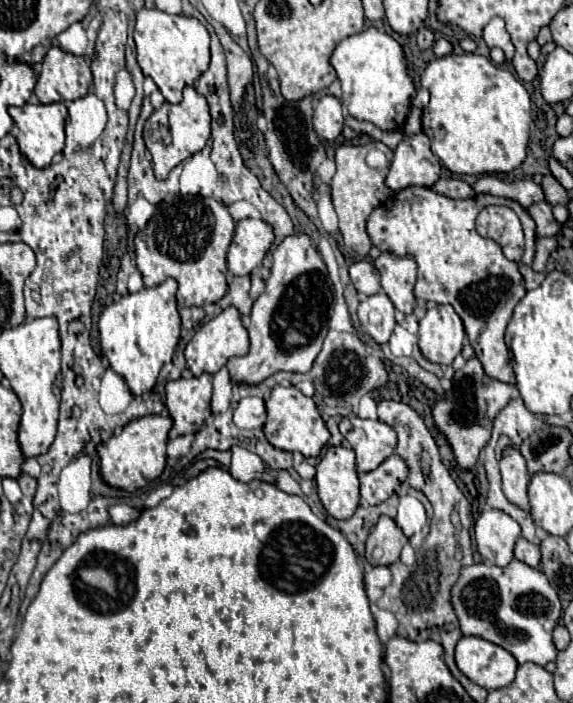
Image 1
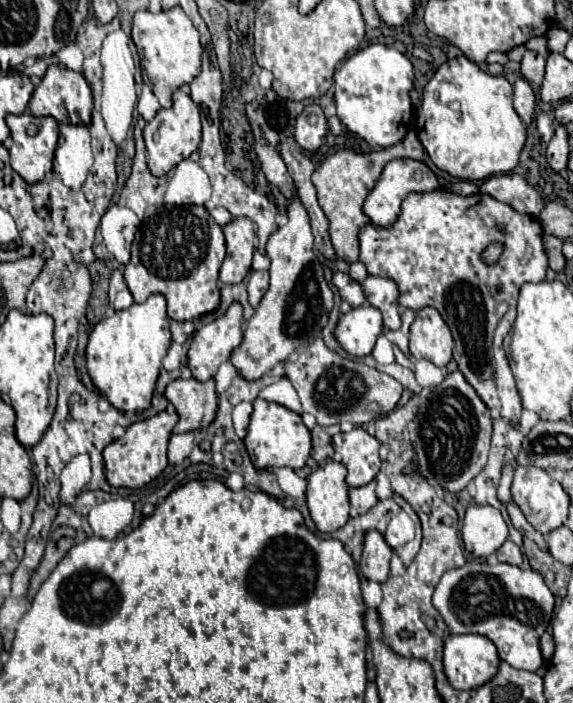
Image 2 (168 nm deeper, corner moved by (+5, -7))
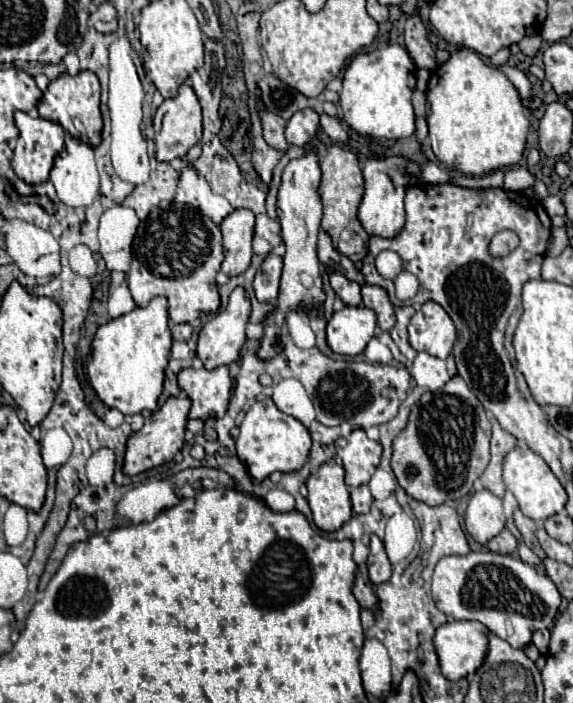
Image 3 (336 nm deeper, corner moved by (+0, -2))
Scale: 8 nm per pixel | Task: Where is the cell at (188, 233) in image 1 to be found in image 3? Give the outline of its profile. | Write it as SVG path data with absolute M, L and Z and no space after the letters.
M169 202L167 206L155 206L137 228L137 236L133 240L133 262L127 272L127 284L137 306L147 306L147 302L155 296L165 296L169 300L169 318L173 322L193 322L201 314L217 312L221 306L215 276L221 268L223 258L225 254L219 226L193 206Z

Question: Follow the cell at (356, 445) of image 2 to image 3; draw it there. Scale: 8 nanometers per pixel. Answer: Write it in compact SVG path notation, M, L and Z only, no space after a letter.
M355 428L349 438L339 438L335 442L337 456L345 466L345 484L361 486L367 484L379 466L381 460L381 444L367 438L363 428Z

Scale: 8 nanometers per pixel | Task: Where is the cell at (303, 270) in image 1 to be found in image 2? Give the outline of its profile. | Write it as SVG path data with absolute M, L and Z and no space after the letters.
M294 195L294 199L290 201L286 217L288 217L286 225L278 227L270 235L268 245L266 245L266 253L272 259L272 265L270 265L270 289L266 291L266 295L262 297L256 313L248 321L248 327L244 331L244 339L242 339L240 347L234 349L234 353L230 357L230 361L240 371L240 375L244 379L248 379L248 381L260 379L262 375L272 371L278 363L286 361L300 347L300 343L304 347L304 345L312 343L316 337L320 337L320 331L328 323L328 313L330 313L332 303L334 303L334 295L332 295L332 291L330 291L330 287L328 287L328 283L324 279L322 265L320 265L318 255L314 251L314 237L312 237L312 229L310 229L310 217L308 217L308 211L304 209L304 205L300 203L298 195Z

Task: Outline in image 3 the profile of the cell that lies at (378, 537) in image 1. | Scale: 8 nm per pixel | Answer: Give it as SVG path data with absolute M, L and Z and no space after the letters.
M371 536L371 546L369 546L369 558L367 558L367 568L369 568L369 580L373 584L383 584L391 578L391 562L387 558L385 546L379 536Z

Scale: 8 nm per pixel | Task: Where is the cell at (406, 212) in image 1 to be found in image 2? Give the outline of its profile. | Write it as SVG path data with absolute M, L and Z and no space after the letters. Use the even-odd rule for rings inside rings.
M448 189L410 193L402 201L402 213L392 227L366 225L360 231L360 261L366 265L368 275L392 279L398 285L400 307L414 311L422 307L438 309L452 331L456 343L454 361L464 379L476 389L490 411L499 409L502 418L519 423L522 401L502 349L502 339L516 319L516 301L510 305L510 299L518 297L522 283L542 281L546 277L548 259L542 247L540 221L532 215L514 211L510 205L486 193L468 197ZM492 241L500 241L506 247L498 263L488 267L482 263L480 255Z

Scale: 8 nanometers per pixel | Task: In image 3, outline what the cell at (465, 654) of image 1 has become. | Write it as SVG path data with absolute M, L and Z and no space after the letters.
M447 622L435 632L433 642L443 676L461 680L485 662L489 630L481 622Z

